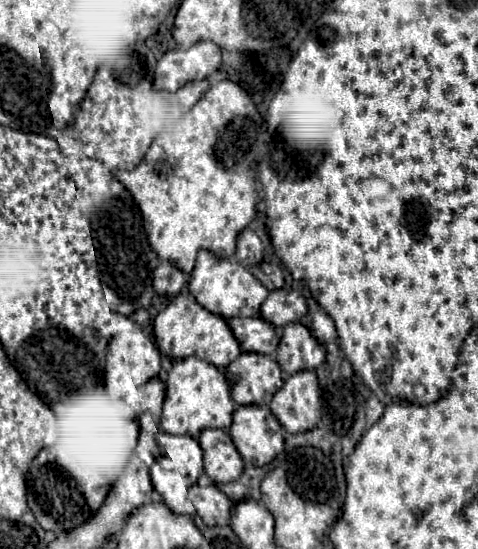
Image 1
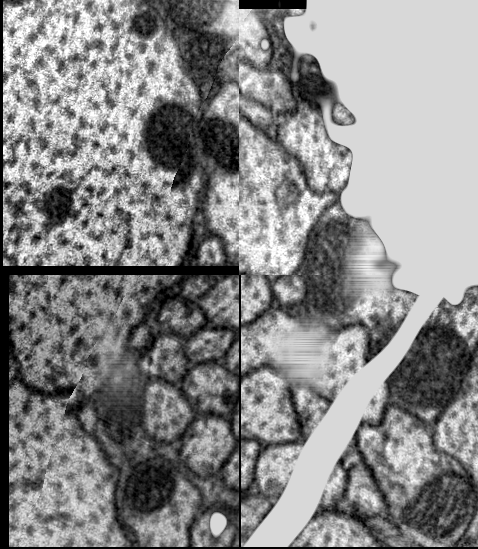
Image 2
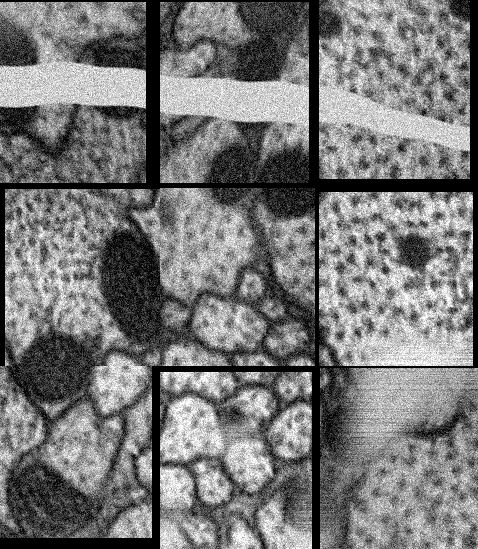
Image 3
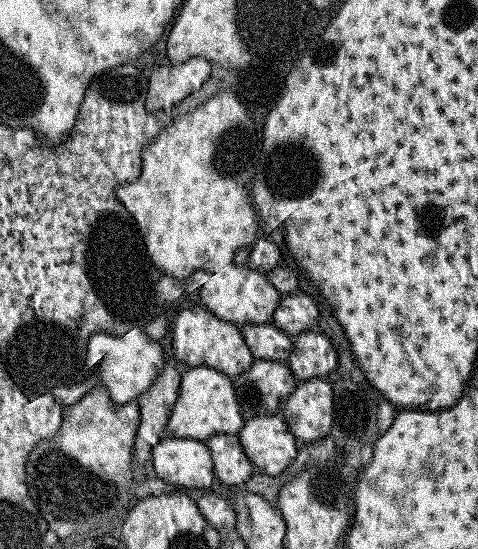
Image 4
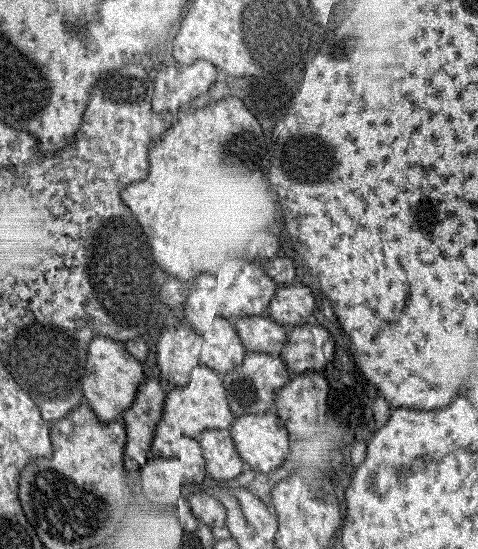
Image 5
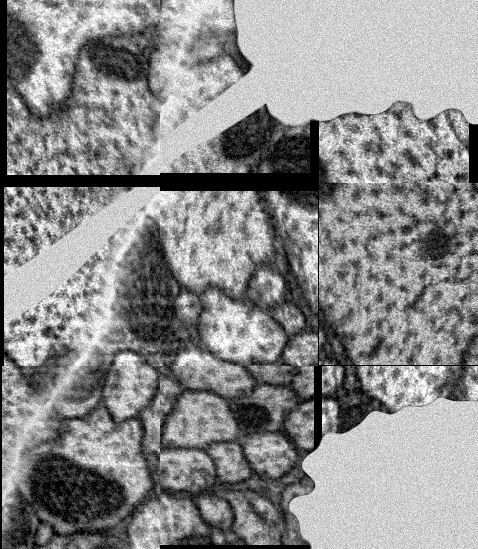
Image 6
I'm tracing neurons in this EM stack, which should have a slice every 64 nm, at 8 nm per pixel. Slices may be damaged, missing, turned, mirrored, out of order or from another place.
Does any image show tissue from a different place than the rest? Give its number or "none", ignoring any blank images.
none

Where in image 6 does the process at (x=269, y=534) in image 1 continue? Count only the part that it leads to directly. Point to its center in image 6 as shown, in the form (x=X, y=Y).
(x=255, y=519)

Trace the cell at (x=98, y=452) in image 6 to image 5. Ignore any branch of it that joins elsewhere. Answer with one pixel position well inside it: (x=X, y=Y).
(x=75, y=502)

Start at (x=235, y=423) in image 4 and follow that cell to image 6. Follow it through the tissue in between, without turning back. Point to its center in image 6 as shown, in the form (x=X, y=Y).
(x=202, y=420)

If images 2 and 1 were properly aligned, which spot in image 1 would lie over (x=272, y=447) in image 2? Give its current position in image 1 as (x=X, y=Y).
(x=185, y=438)

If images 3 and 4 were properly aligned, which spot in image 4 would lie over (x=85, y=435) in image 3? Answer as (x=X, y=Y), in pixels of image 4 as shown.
(x=103, y=421)

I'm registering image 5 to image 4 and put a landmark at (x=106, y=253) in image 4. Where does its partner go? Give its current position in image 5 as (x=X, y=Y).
(x=108, y=258)

